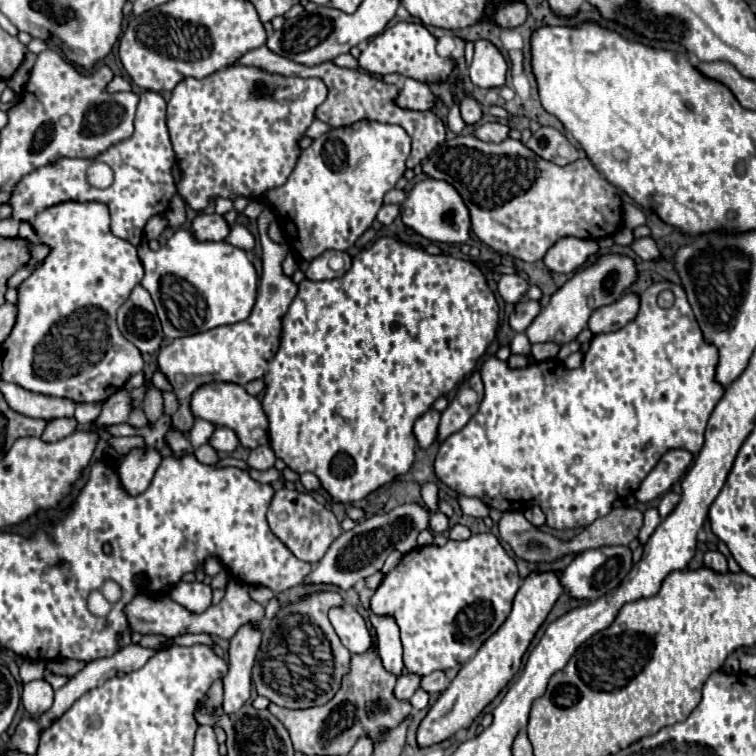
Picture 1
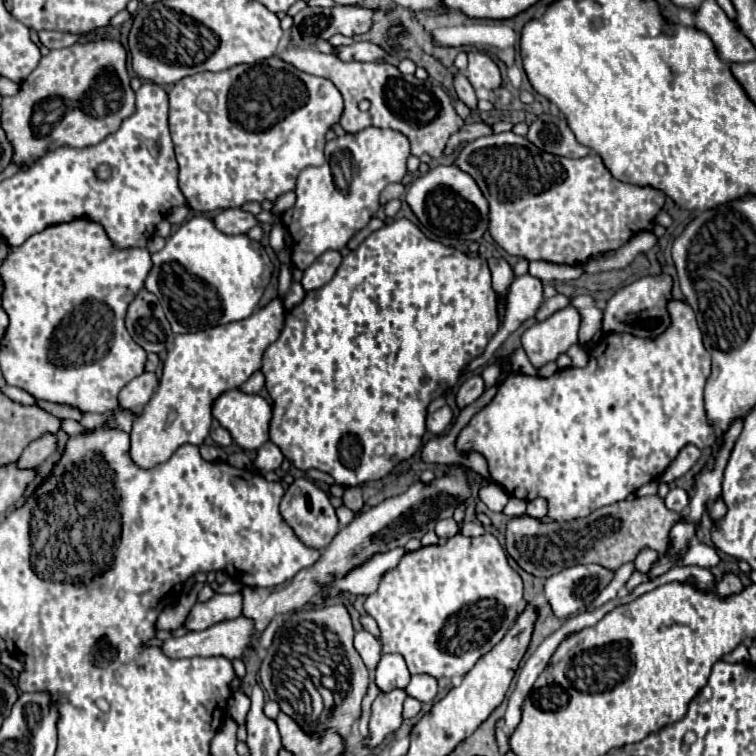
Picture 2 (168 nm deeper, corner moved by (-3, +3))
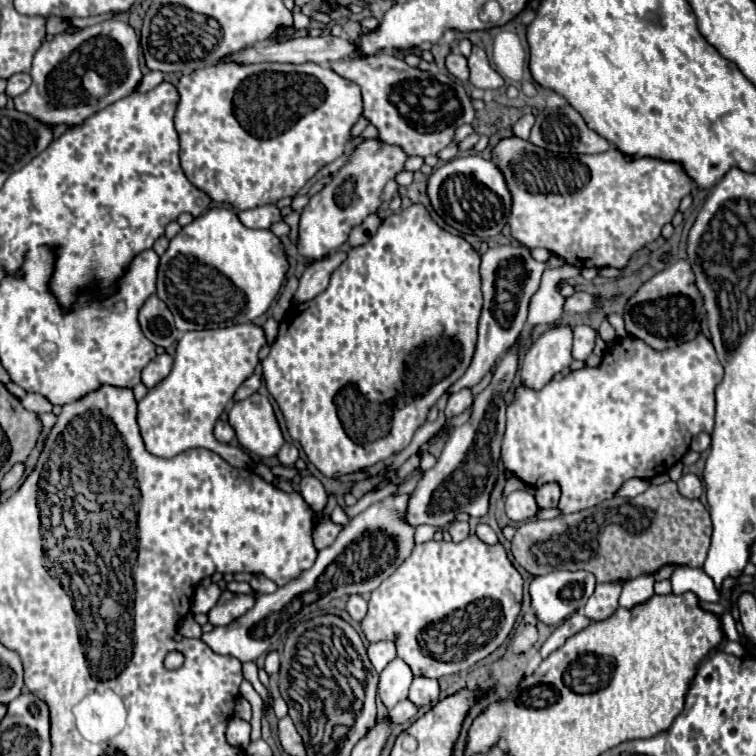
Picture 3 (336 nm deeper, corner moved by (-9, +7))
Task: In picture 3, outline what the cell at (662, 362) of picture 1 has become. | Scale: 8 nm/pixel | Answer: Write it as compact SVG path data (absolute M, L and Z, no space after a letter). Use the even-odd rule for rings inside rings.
M700 333L700 337L694 337L692 341L686 341L684 345L678 345L676 349L664 349L664 351L656 351L656 349L648 347L644 341L630 337L630 335L618 337L616 341L612 341L610 349L606 349L602 363L598 367L584 367L584 369L572 371L560 381L550 381L540 391L528 389L524 383L520 383L516 387L516 401L512 401L512 405L508 405L508 409L506 409L506 433L504 433L504 441L502 441L500 459L502 459L504 467L510 473L514 473L520 481L524 481L528 487L540 487L544 483L558 483L562 489L562 497L558 503L560 513L576 513L582 509L590 509L590 507L602 503L604 499L612 499L628 479L634 479L634 477L652 479L658 473L666 473L674 463L678 463L686 455L694 435L698 435L700 431L712 433L712 429L714 429L714 387L720 383L722 375L724 375L724 369L716 357L716 351L714 351L710 339L704 333Z

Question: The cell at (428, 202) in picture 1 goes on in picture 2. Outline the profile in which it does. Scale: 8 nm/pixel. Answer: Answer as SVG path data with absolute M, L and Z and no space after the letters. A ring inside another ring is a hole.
M438 165L426 175L418 177L406 193L406 201L420 219L420 223L440 237L456 237L478 241L488 231L488 201L478 183L456 165Z

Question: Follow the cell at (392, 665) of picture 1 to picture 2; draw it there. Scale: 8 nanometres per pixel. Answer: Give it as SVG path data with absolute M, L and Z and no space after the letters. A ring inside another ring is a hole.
M382 655L382 661L376 667L374 683L380 689L380 693L388 693L392 689L404 689L410 681L410 673L406 669L406 663L402 661L402 655Z

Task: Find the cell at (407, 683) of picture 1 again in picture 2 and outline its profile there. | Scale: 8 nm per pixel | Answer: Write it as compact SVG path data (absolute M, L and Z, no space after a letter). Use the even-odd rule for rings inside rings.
M394 689L394 693L382 693L372 703L370 723L368 723L368 747L376 749L390 733L394 733L402 723L402 703L406 691Z

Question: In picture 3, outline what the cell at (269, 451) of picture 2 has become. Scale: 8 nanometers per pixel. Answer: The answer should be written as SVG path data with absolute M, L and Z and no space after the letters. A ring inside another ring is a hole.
M284 443L284 445L280 447L280 451L278 451L276 457L278 457L278 461L280 461L282 465L290 467L290 465L294 465L296 459L298 459L298 449L296 449L292 443Z

